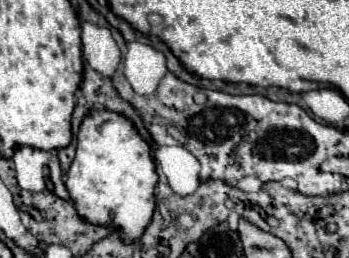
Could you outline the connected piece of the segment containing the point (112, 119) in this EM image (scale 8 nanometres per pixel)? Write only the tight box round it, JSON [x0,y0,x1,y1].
[65,110,157,242]

